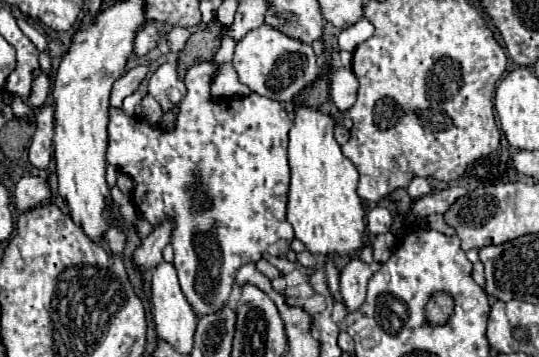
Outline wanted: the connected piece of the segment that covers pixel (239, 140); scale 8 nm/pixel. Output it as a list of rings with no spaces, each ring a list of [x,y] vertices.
[[[213,60],[193,64],[187,70],[183,78],[187,94],[179,104],[179,116],[173,130],[151,126],[141,116],[125,116],[123,110],[117,108],[111,108],[107,126],[107,164],[131,176],[135,184],[131,200],[137,208],[137,214],[151,226],[173,220],[173,264],[177,268],[181,290],[197,314],[215,312],[215,308],[227,304],[227,298],[233,290],[235,272],[241,266],[255,262],[255,256],[259,260],[263,252],[283,258],[289,250],[289,240],[293,240],[293,228],[285,218],[291,178],[287,146],[293,120],[279,102],[267,100],[259,94],[231,100],[213,100],[209,90],[215,72],[217,64]]]

